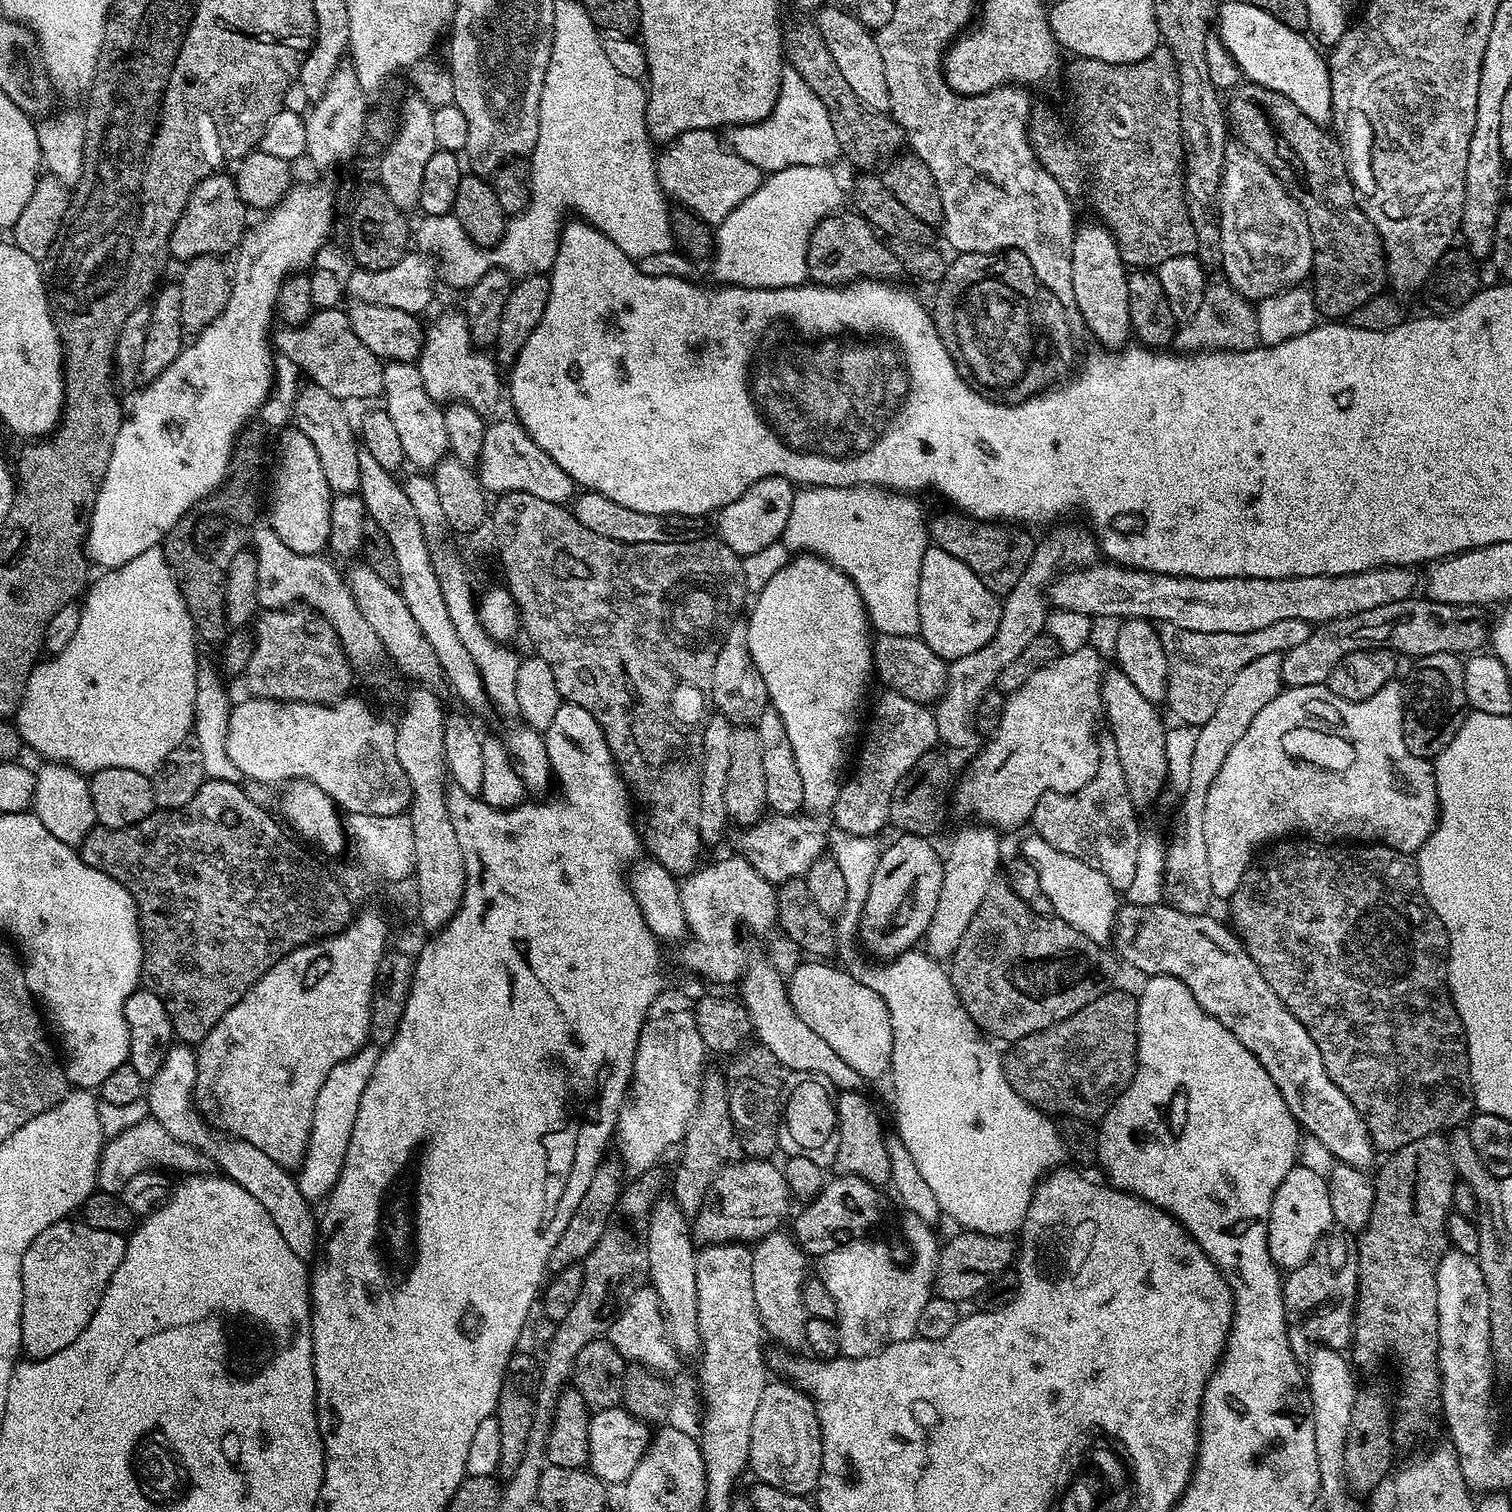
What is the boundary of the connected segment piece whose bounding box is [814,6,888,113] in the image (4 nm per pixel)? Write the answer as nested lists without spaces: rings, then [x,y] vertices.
[[[824,6],[815,13],[814,23],[826,42],[826,50],[834,57],[842,78],[866,102],[868,108],[876,112],[888,112],[888,91],[886,90],[886,69],[882,66],[882,50],[878,50],[875,35],[851,11],[839,12],[836,8]]]

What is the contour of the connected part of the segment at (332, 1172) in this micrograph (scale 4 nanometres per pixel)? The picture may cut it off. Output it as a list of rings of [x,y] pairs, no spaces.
[[[376,1046],[360,1048],[350,1058],[346,1058],[346,1062],[334,1066],[334,1070],[330,1070],[330,1078],[322,1082],[322,1090],[318,1090],[316,1099],[310,1142],[304,1155],[304,1162],[298,1169],[301,1181],[334,1182],[338,1174],[342,1174],[346,1146],[350,1142],[350,1130],[354,1130],[354,1114],[358,1114],[358,1102],[362,1102],[362,1090],[366,1090],[366,1082],[370,1082],[370,1074],[374,1074],[374,1066],[380,1053],[381,1049]]]

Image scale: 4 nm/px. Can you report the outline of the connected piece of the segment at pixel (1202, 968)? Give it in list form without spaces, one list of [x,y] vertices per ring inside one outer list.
[[[1124,902],[1116,909],[1115,944],[1119,959],[1128,960],[1129,966],[1144,972],[1145,977],[1169,976],[1178,978],[1178,982],[1185,984],[1194,994],[1198,1006],[1202,1006],[1206,1014],[1218,1018],[1218,1022],[1222,1022],[1222,1026],[1226,1026],[1226,1030],[1230,1030],[1230,1034],[1234,1034],[1234,1038],[1238,1038],[1238,1042],[1242,1042],[1242,1046],[1246,1046],[1246,1050],[1250,1050],[1250,1054],[1254,1054],[1258,1062],[1262,1062],[1262,1070],[1266,1070],[1266,1074],[1274,1078],[1274,1086],[1278,1086],[1297,1124],[1307,1135],[1318,1138],[1334,1156],[1335,1161],[1349,1164],[1352,1168],[1371,1169],[1371,1164],[1378,1157],[1378,1149],[1372,1144],[1366,1122],[1358,1114],[1358,1110],[1354,1110],[1350,1098],[1346,1098],[1346,1094],[1342,1094],[1342,1090],[1338,1090],[1338,1086],[1330,1078],[1322,1062],[1322,1054],[1314,1038],[1310,1038],[1306,1026],[1302,1026],[1302,1022],[1298,1022],[1298,1018],[1294,1018],[1294,1014],[1286,1010],[1278,994],[1270,990],[1266,978],[1262,978],[1258,966],[1244,948],[1243,940],[1231,927],[1228,929],[1222,921],[1215,920],[1212,914],[1186,914],[1167,902],[1150,906]]]

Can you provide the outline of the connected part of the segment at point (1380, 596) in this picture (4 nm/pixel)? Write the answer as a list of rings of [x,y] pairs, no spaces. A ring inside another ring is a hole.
[[[1099,562],[1089,568],[1065,571],[1057,575],[1046,589],[1047,599],[1053,609],[1077,611],[1091,618],[1120,616],[1132,620],[1169,620],[1172,628],[1185,628],[1202,634],[1246,634],[1274,626],[1274,622],[1286,622],[1286,618],[1302,618],[1308,624],[1319,626],[1327,620],[1337,620],[1362,610],[1374,610],[1374,606],[1386,606],[1390,602],[1402,602],[1413,595],[1416,576],[1411,567],[1375,568],[1353,576],[1295,576],[1294,578],[1214,578],[1199,580],[1189,576],[1168,576],[1157,572],[1143,572],[1141,568],[1125,568],[1111,562]]]

